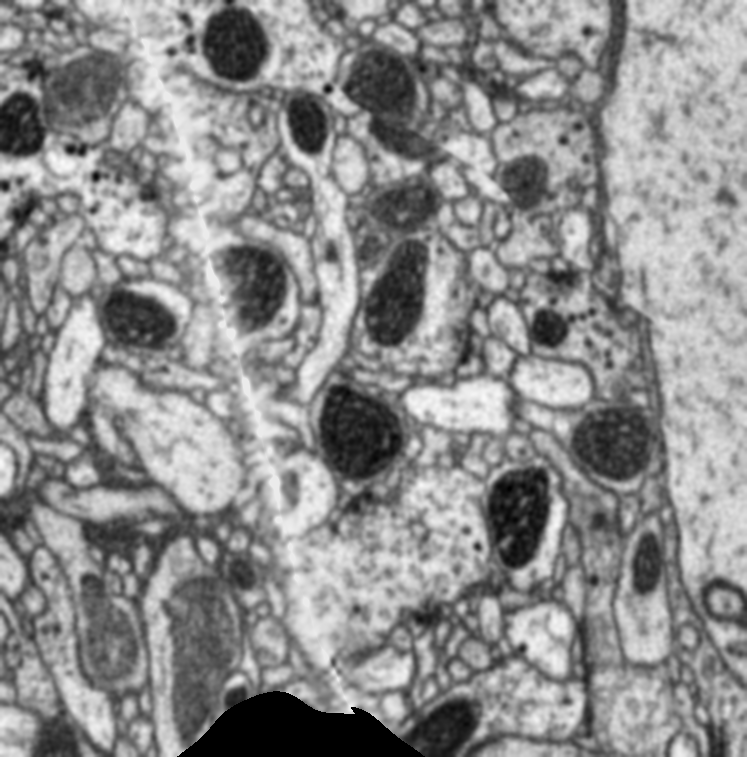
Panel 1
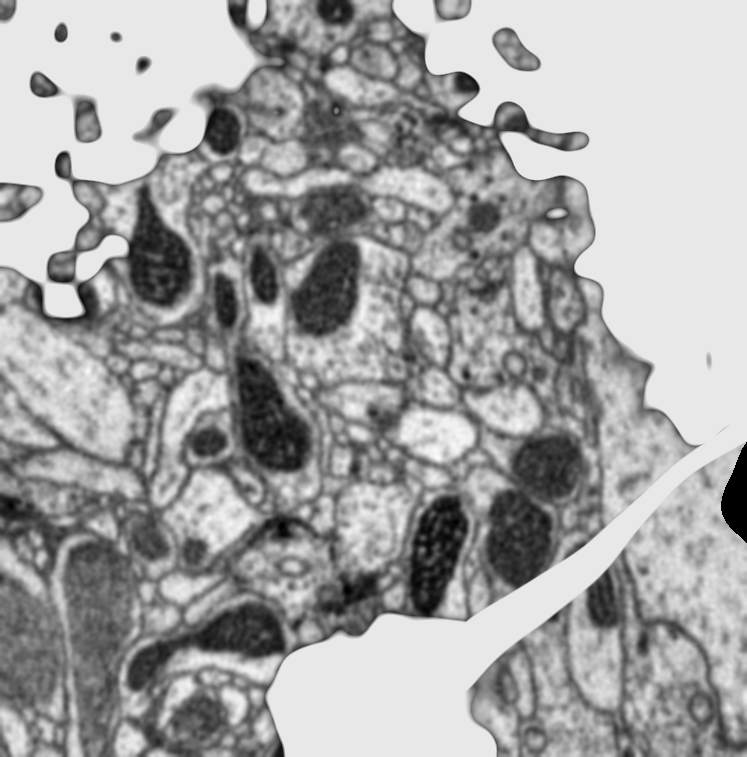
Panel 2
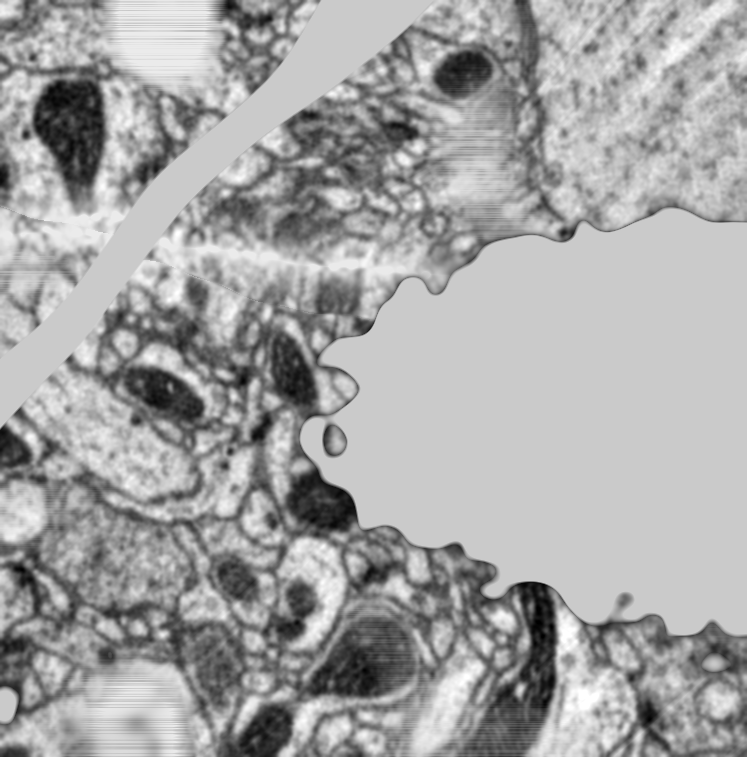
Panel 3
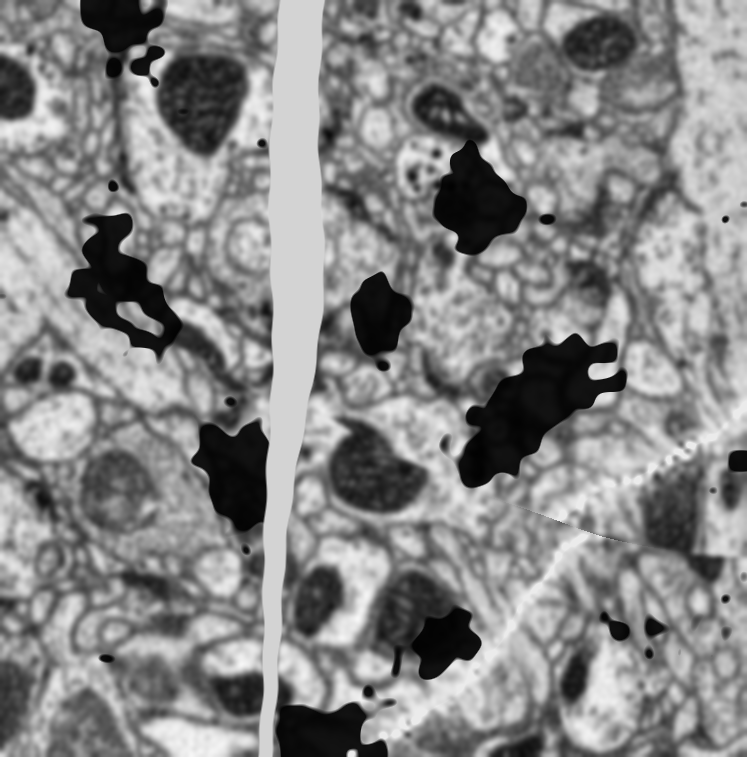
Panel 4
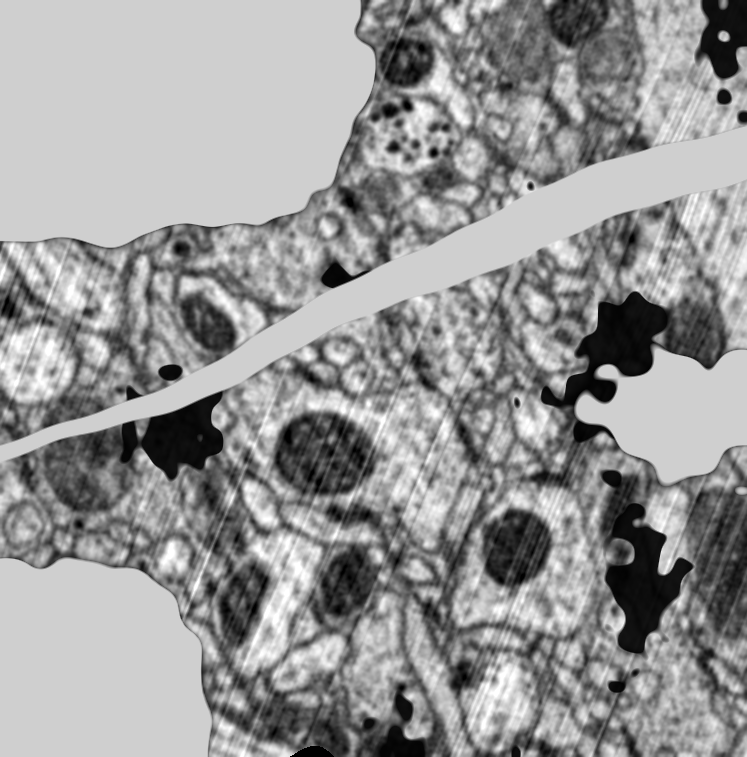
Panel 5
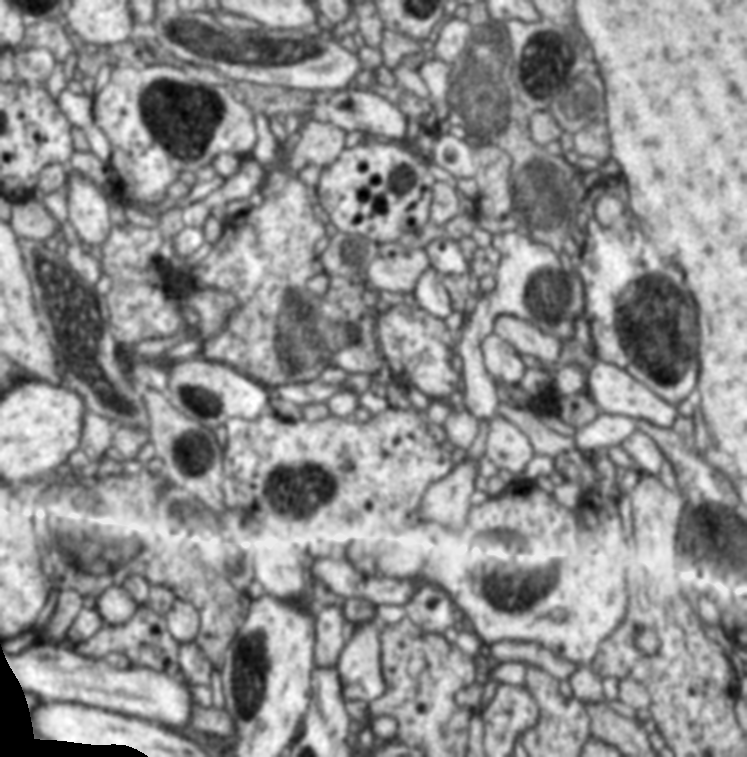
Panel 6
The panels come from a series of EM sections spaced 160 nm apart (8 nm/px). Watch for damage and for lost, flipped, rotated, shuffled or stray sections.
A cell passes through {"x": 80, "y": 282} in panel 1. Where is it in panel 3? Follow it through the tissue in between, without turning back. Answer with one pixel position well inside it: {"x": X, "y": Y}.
{"x": 25, "y": 286}

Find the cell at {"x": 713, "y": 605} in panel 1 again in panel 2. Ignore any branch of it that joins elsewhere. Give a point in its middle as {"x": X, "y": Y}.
{"x": 664, "y": 668}

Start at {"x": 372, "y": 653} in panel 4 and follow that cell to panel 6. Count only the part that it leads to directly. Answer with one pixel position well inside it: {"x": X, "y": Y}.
{"x": 330, "y": 634}

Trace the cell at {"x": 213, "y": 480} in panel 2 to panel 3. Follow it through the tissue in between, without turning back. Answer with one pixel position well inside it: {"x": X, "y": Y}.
{"x": 313, "y": 582}

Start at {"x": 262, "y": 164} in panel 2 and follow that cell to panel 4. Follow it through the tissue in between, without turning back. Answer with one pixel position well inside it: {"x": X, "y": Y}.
{"x": 377, "y": 130}

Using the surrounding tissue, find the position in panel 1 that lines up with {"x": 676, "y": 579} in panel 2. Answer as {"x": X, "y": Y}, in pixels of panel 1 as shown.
{"x": 735, "y": 525}

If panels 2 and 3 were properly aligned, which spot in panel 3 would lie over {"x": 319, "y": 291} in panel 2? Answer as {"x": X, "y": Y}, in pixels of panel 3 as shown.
{"x": 322, "y": 296}

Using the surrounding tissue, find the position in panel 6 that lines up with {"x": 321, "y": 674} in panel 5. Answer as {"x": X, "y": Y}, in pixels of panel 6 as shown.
{"x": 340, "y": 713}

